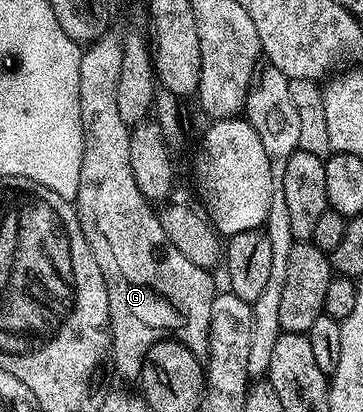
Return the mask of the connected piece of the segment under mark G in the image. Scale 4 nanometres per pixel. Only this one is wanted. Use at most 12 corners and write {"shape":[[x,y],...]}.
{"shape":[[122,41],[83,51],[73,200],[106,279],[112,366],[157,328],[210,351],[207,269],[168,242],[128,162]]}

